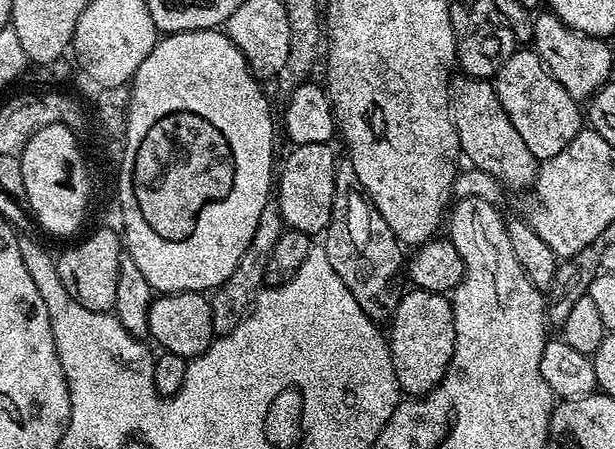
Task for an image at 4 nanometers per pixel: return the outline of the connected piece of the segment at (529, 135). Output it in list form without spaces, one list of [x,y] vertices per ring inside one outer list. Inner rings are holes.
[[[517,49],[502,65],[500,72],[494,77],[494,86],[498,93],[498,101],[502,101],[502,109],[506,109],[506,117],[514,121],[514,129],[518,129],[518,137],[526,144],[526,149],[534,153],[537,161],[552,159],[582,129],[582,107],[577,99],[570,97],[558,81],[544,68],[544,63],[532,49]]]

